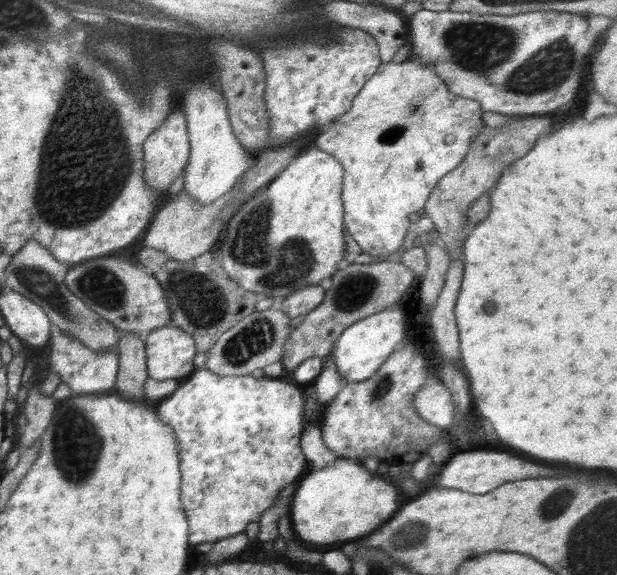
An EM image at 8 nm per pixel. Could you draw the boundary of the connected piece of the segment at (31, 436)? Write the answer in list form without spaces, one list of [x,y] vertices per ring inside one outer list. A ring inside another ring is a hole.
[[[38,388],[27,391],[27,401],[20,409],[25,413],[27,422],[26,426],[19,430],[18,446],[15,449],[22,453],[41,438],[57,406],[56,399],[44,396]]]

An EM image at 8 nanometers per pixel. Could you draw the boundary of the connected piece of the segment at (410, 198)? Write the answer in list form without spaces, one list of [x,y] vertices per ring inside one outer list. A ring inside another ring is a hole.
[[[408,59],[402,63],[393,63],[392,61],[386,64],[381,63],[378,70],[364,83],[364,86],[360,89],[360,92],[354,97],[351,107],[342,116],[336,118],[331,124],[329,124],[323,132],[318,134],[316,138],[316,146],[325,153],[334,156],[340,161],[340,164],[344,167],[344,176],[342,181],[342,200],[344,216],[343,221],[348,230],[348,234],[354,238],[354,242],[358,243],[358,246],[362,248],[364,252],[368,252],[376,258],[388,257],[390,254],[396,252],[398,247],[404,242],[406,234],[408,234],[408,228],[410,228],[410,219],[408,215],[412,212],[421,212],[422,208],[428,200],[431,190],[435,188],[436,183],[442,176],[447,175],[448,172],[454,170],[460,161],[467,155],[469,151],[471,140],[480,132],[483,131],[482,127],[485,127],[484,121],[482,121],[482,107],[480,103],[475,100],[458,96],[448,90],[448,87],[444,84],[444,81],[435,73],[435,69],[431,64],[426,64],[418,59]]]

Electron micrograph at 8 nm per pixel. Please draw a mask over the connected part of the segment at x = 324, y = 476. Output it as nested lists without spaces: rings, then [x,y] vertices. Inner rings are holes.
[[[339,457],[326,468],[317,468],[316,472],[312,469],[298,482],[295,492],[288,514],[294,534],[308,544],[334,544],[366,536],[388,522],[400,509],[398,494],[402,489],[389,477],[382,479],[377,473],[370,474],[358,460]]]

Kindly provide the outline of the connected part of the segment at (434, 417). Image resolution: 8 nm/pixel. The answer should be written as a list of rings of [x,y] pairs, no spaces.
[[[427,379],[425,385],[414,395],[417,413],[434,426],[448,430],[455,423],[456,408],[451,392],[439,380]]]

